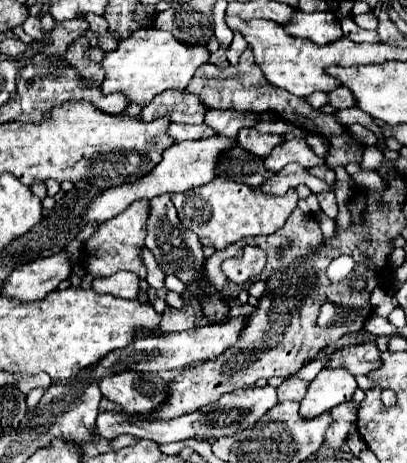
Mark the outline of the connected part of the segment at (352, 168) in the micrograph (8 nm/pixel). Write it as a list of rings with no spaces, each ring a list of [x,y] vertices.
[[[349,163],[345,169],[355,185],[361,189],[367,189],[367,192],[375,191],[375,193],[383,191],[384,182],[376,171],[362,170],[358,163]]]

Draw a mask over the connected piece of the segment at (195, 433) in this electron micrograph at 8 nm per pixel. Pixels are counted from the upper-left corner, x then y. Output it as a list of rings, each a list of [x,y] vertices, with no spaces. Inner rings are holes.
[[[271,385],[249,387],[249,389],[237,389],[229,395],[223,395],[217,403],[213,403],[209,407],[201,407],[201,411],[181,415],[181,417],[169,419],[169,421],[161,421],[161,419],[143,421],[143,419],[135,419],[135,417],[125,417],[121,413],[99,413],[97,433],[99,433],[99,437],[105,437],[105,439],[115,439],[121,433],[129,433],[129,435],[137,435],[141,439],[151,439],[159,445],[185,441],[191,437],[223,437],[223,435],[235,435],[237,431],[247,429],[257,419],[261,419],[261,415],[265,415],[265,411],[269,411],[273,405],[277,405],[275,387],[271,387]]]

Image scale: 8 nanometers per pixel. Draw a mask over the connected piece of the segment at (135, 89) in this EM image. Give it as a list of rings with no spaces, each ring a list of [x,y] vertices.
[[[147,27],[135,31],[129,39],[119,41],[117,49],[105,55],[101,61],[101,67],[105,69],[105,81],[99,85],[99,89],[103,95],[123,93],[129,103],[147,105],[157,93],[167,89],[183,91],[195,69],[207,63],[207,59],[209,51],[205,47],[185,47],[183,43],[177,43],[177,39],[173,39],[169,33]]]

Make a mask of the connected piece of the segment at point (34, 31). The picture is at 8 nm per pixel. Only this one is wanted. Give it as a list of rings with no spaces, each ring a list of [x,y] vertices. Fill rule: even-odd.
[[[39,15],[29,16],[22,24],[22,28],[31,38],[44,38],[47,42],[50,42],[43,31],[41,31]]]

